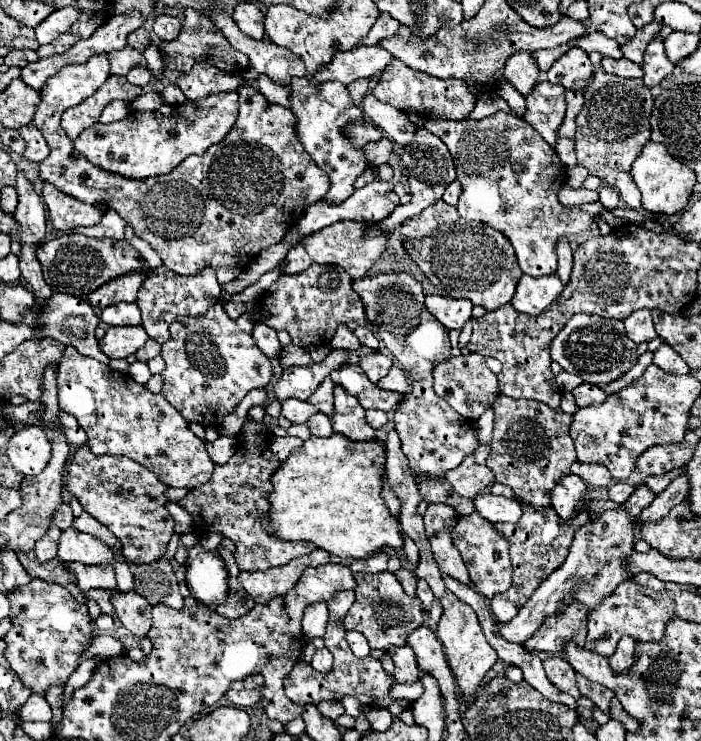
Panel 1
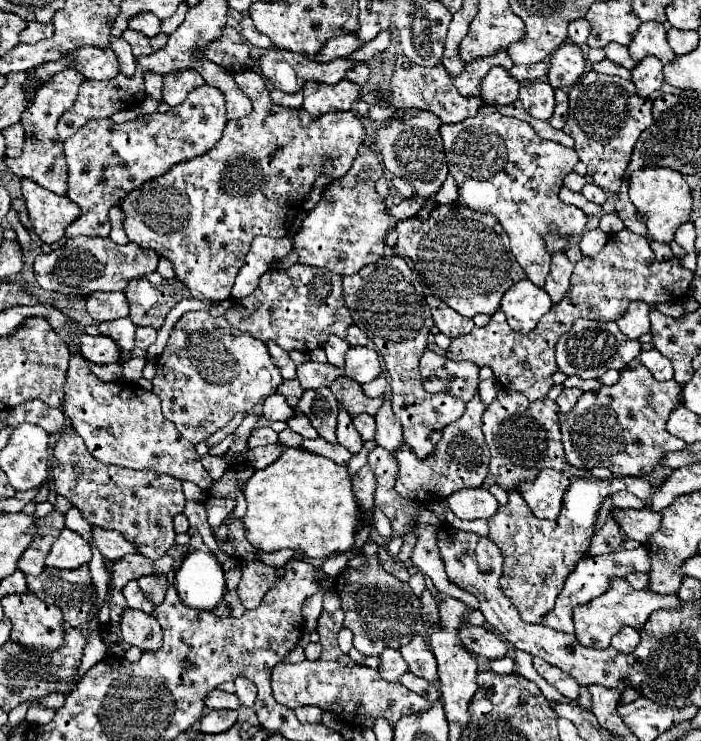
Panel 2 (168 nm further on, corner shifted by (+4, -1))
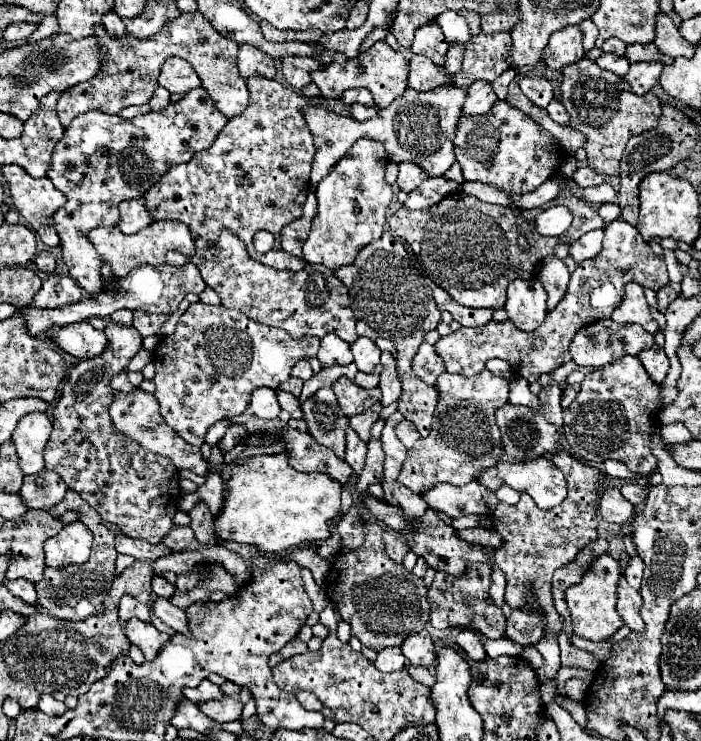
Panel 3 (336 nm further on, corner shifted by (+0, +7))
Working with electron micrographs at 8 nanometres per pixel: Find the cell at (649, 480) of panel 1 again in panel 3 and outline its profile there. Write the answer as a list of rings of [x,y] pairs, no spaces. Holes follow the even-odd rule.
[[[558,449],[552,457],[556,467],[562,471],[567,481],[566,501],[562,501],[554,509],[538,509],[530,495],[522,495],[516,505],[500,503],[492,513],[494,531],[498,531],[504,539],[504,547],[496,549],[496,565],[506,573],[506,603],[512,609],[518,609],[526,597],[534,597],[538,605],[544,607],[546,619],[550,621],[550,637],[540,641],[536,649],[544,657],[544,663],[536,669],[540,683],[548,683],[556,677],[560,669],[560,649],[558,649],[558,633],[560,633],[560,615],[552,603],[552,573],[572,561],[576,553],[596,539],[596,499],[600,499],[600,485],[604,477],[598,469],[574,459],[564,449]]]

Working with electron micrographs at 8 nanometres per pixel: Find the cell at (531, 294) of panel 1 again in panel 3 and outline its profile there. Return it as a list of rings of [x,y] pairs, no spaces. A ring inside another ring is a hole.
[[[514,279],[508,285],[508,299],[504,305],[508,319],[521,331],[532,332],[546,317],[546,291],[536,279]]]

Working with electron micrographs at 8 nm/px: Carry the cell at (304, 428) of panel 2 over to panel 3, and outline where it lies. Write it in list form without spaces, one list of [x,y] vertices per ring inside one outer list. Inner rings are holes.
[[[276,389],[276,399],[278,399],[278,405],[288,411],[294,419],[302,419],[302,411],[298,407],[298,399],[292,395],[292,393],[286,393],[282,389]]]

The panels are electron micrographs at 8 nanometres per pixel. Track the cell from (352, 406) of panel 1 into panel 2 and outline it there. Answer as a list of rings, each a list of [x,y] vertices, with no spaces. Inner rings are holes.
[[[340,407],[340,413],[338,413],[338,431],[336,433],[338,433],[338,443],[344,445],[354,455],[362,449],[362,435],[356,431],[352,423],[352,415],[344,407]]]

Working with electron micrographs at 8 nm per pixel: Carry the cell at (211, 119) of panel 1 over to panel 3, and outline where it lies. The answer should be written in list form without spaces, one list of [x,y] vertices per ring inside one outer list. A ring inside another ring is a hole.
[[[198,87],[186,93],[176,103],[170,103],[162,113],[146,113],[138,115],[134,119],[122,119],[120,115],[106,115],[102,111],[90,111],[84,115],[78,115],[72,119],[72,123],[66,127],[64,137],[58,141],[52,153],[52,165],[46,173],[46,177],[54,183],[58,191],[64,193],[66,203],[54,213],[54,229],[60,237],[62,245],[62,259],[68,267],[68,273],[76,283],[90,295],[96,295],[98,289],[102,289],[100,279],[100,257],[94,249],[94,245],[88,241],[88,233],[96,227],[112,227],[118,225],[120,213],[118,203],[124,199],[136,199],[144,197],[144,193],[158,183],[158,179],[178,163],[188,163],[194,153],[208,149],[218,133],[228,123],[228,117],[222,115],[216,105],[210,101],[210,95],[206,89]]]

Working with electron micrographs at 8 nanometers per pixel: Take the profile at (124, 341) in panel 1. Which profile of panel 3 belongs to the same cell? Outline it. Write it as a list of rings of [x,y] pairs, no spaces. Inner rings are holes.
[[[78,321],[64,327],[50,327],[44,331],[46,337],[58,343],[58,347],[76,359],[92,359],[106,347],[106,335],[96,331],[88,321]]]

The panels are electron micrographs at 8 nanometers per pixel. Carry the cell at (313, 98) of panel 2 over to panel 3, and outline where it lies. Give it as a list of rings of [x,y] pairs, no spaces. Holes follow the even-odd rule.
[[[378,41],[358,57],[348,59],[342,65],[332,61],[330,65],[316,69],[310,75],[312,75],[312,81],[318,85],[322,97],[326,99],[338,99],[346,89],[364,87],[374,95],[376,105],[382,109],[382,107],[388,107],[396,97],[400,97],[408,87],[408,59],[402,53],[394,51],[386,41]]]

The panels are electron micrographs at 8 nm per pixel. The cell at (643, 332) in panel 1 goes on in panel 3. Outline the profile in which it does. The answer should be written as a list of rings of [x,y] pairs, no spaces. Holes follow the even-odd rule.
[[[628,283],[624,287],[624,297],[616,307],[616,311],[610,315],[610,319],[616,323],[638,323],[652,335],[660,331],[658,323],[650,315],[644,289],[638,283]]]

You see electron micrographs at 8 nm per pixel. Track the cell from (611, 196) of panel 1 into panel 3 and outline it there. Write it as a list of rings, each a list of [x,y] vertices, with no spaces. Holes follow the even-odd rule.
[[[588,165],[578,167],[578,169],[574,171],[572,179],[574,179],[580,187],[592,187],[592,185],[600,185],[600,183],[604,183],[604,181],[602,181],[602,175],[598,175],[598,173],[596,173],[594,169],[590,169]]]

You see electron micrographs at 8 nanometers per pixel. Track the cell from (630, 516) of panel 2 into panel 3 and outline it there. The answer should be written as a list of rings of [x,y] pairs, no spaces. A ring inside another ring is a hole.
[[[604,487],[598,499],[598,511],[604,521],[612,523],[626,523],[634,517],[634,505],[630,505],[622,493],[614,487]]]

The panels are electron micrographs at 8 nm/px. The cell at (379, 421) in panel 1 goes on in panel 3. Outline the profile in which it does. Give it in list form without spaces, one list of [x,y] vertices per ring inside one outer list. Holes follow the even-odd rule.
[[[366,409],[364,413],[350,417],[350,427],[358,433],[358,437],[362,441],[368,441],[370,439],[370,427],[374,425],[376,419],[378,419],[378,415],[372,413],[372,409]]]

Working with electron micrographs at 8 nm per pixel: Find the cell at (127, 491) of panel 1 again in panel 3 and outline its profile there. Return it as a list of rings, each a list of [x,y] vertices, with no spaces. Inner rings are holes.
[[[112,321],[104,329],[108,345],[102,355],[88,361],[78,361],[70,371],[62,385],[60,397],[52,409],[52,435],[44,451],[44,467],[56,471],[66,485],[76,491],[90,507],[98,511],[98,515],[120,527],[120,531],[132,539],[146,539],[150,543],[160,543],[164,535],[172,529],[174,513],[178,511],[180,487],[178,487],[178,469],[172,465],[168,457],[150,453],[142,449],[136,441],[118,433],[112,425],[112,417],[108,413],[110,403],[114,401],[114,389],[110,387],[110,379],[122,373],[136,351],[142,347],[142,337],[134,327],[114,325]]]

